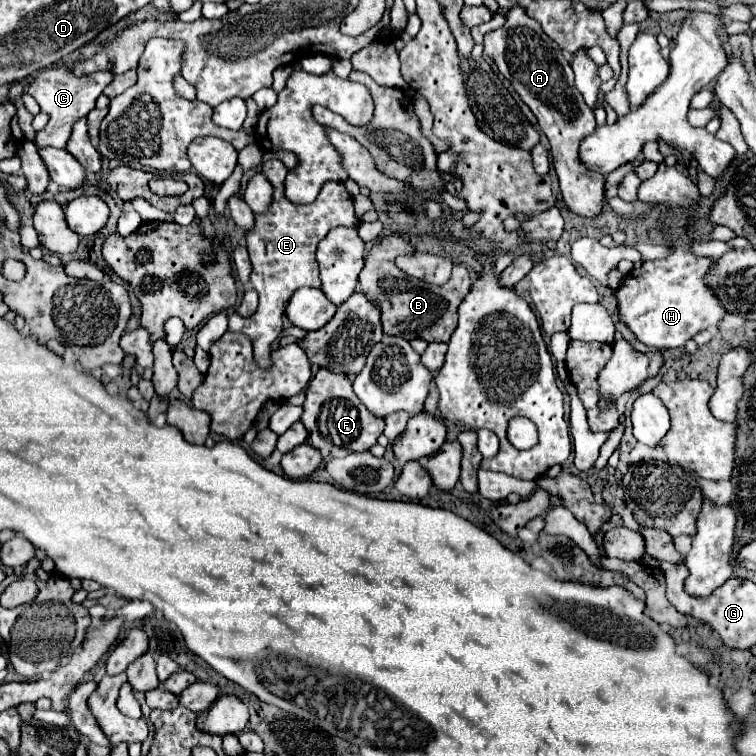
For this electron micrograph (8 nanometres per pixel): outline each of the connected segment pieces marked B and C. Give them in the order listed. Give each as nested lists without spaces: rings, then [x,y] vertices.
[[[386,235],[372,245],[368,255],[364,257],[364,269],[360,273],[358,289],[372,303],[376,303],[376,307],[380,307],[382,329],[386,335],[400,335],[408,341],[424,339],[428,343],[432,343],[432,341],[446,343],[452,337],[452,331],[456,329],[456,323],[458,323],[456,309],[458,309],[460,301],[464,299],[464,295],[468,295],[468,291],[470,291],[470,285],[472,285],[470,273],[464,265],[458,263],[458,265],[454,265],[452,277],[446,285],[432,287],[432,285],[420,283],[416,279],[410,279],[396,267],[396,263],[394,263],[396,255],[390,255],[392,259],[388,259],[388,247],[396,247],[394,237],[396,235]]]
[[[62,65],[62,67],[54,67],[54,69],[44,69],[40,73],[36,73],[34,81],[28,87],[28,93],[36,99],[36,103],[40,105],[40,111],[50,115],[50,123],[46,125],[46,129],[42,129],[36,135],[36,147],[66,147],[68,137],[72,133],[72,125],[86,117],[92,109],[96,99],[100,97],[100,93],[104,91],[104,87],[112,81],[112,73],[110,71],[98,71],[94,75],[88,77],[74,77],[72,75],[72,65]]]

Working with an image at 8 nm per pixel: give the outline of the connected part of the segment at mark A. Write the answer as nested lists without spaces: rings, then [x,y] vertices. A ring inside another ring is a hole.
[[[516,5],[508,11],[508,21],[504,27],[484,35],[484,51],[488,57],[492,57],[500,73],[512,83],[522,101],[532,109],[542,133],[550,139],[554,167],[560,179],[562,201],[566,207],[578,217],[600,217],[606,205],[606,177],[582,169],[576,161],[578,143],[596,129],[596,121],[592,109],[584,103],[580,91],[574,87],[574,73],[562,49],[552,39],[548,39],[548,35],[534,19],[526,17],[526,11],[520,5]]]

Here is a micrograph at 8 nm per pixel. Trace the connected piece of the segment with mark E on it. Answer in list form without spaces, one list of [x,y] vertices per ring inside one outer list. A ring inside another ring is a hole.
[[[270,159],[264,161],[262,173],[268,183],[274,187],[274,201],[266,215],[256,217],[256,227],[246,235],[246,247],[252,261],[252,275],[250,285],[260,295],[260,305],[252,317],[243,318],[237,313],[228,316],[230,327],[228,331],[244,333],[256,353],[258,367],[272,365],[272,343],[282,333],[282,315],[292,297],[292,293],[300,287],[320,287],[318,267],[316,267],[316,245],[328,235],[334,227],[358,227],[358,217],[354,213],[352,197],[348,195],[346,187],[338,181],[326,181],[318,193],[318,197],[310,205],[296,205],[286,199],[284,182],[288,168],[278,161]]]

